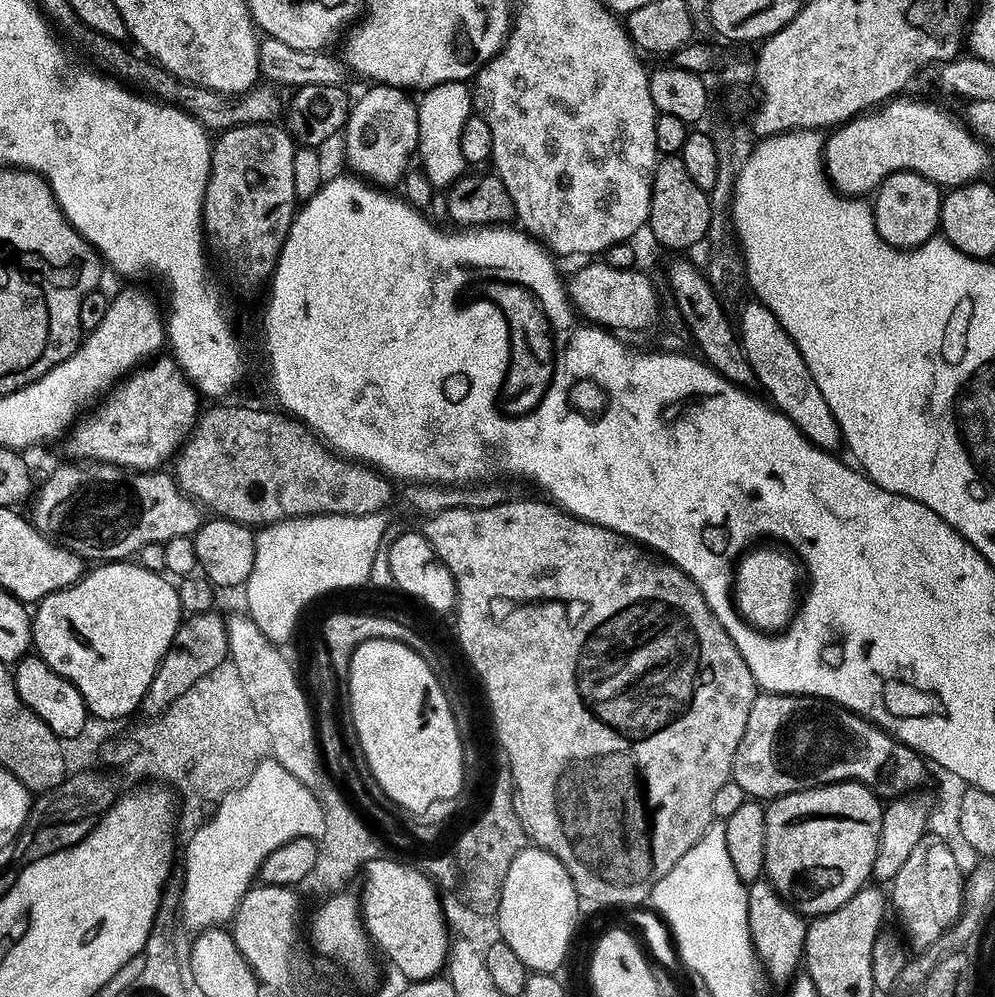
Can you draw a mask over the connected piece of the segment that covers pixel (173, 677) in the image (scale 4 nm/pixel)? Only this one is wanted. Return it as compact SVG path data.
M216 610L206 613L189 615L181 623L180 629L176 631L174 642L168 648L168 653L162 658L154 678L150 682L148 692L144 695L142 705L143 711L148 711L149 717L157 717L161 711L171 706L172 703L198 678L214 670L224 658L228 648L228 625L223 615L219 616Z

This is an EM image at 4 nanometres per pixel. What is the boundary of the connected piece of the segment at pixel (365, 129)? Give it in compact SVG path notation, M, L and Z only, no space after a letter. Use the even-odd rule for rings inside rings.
M376 84L351 105L348 122L343 128L344 152L355 175L376 186L392 186L404 176L408 163L413 163L418 152L417 101L411 100L403 88L390 88Z

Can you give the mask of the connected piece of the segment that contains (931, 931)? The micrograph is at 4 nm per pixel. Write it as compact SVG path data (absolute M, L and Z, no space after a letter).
M925 834L914 846L910 858L902 865L902 870L890 881L890 904L900 915L903 935L909 943L916 942L917 949L928 948L937 942L948 928L960 919L964 903L965 873L960 873L960 864L948 844L943 844L933 834Z

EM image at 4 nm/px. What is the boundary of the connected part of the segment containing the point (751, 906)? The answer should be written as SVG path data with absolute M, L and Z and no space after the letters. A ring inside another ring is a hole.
M767 878L751 881L747 890L748 925L752 935L752 948L760 961L760 967L766 973L767 979L769 976L772 980L791 981L804 959L804 939L808 933L805 917L784 903L784 899L777 894Z

